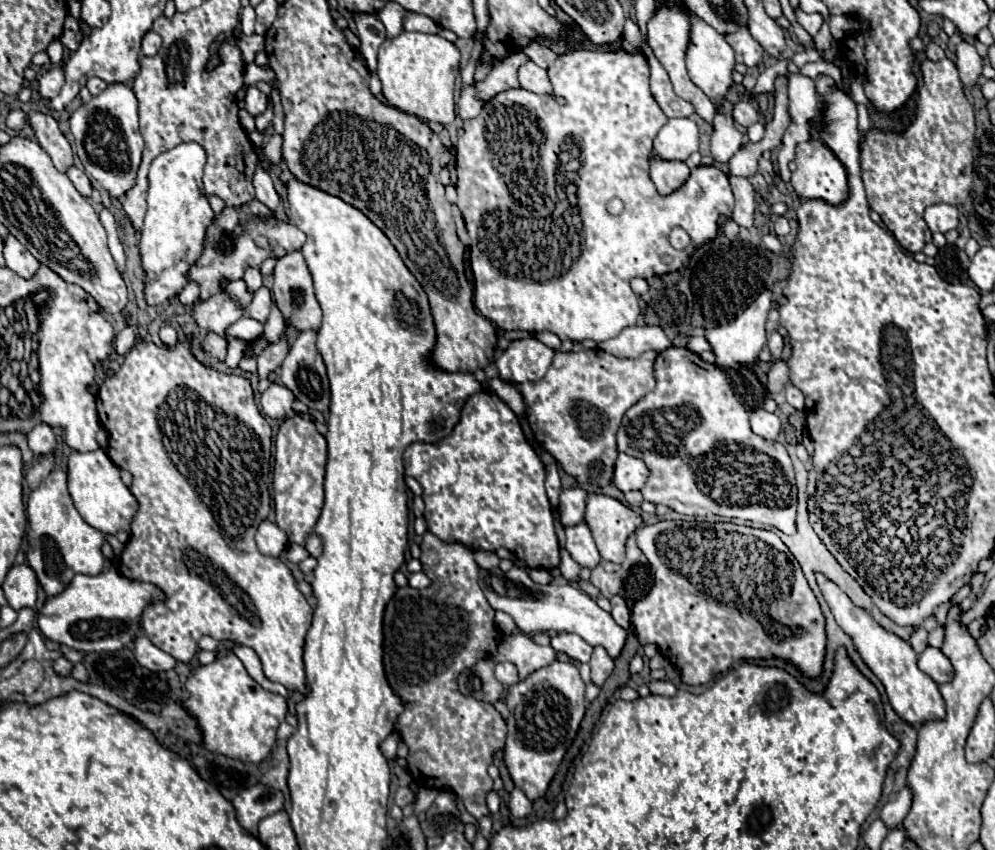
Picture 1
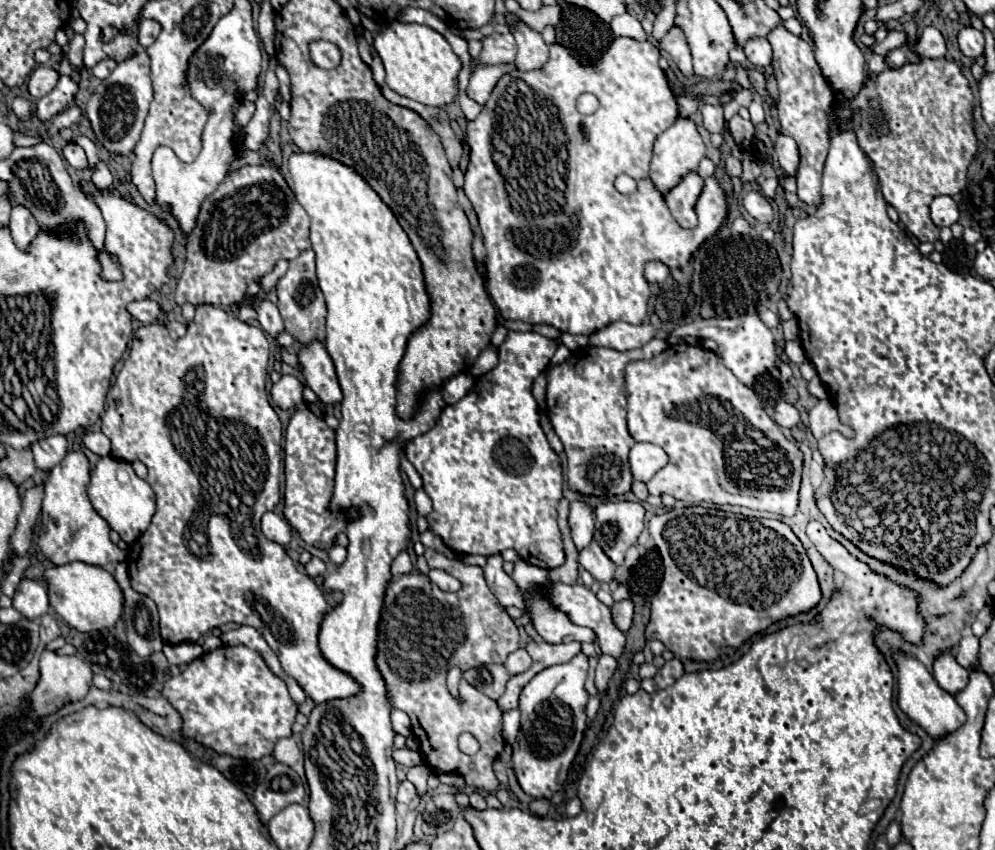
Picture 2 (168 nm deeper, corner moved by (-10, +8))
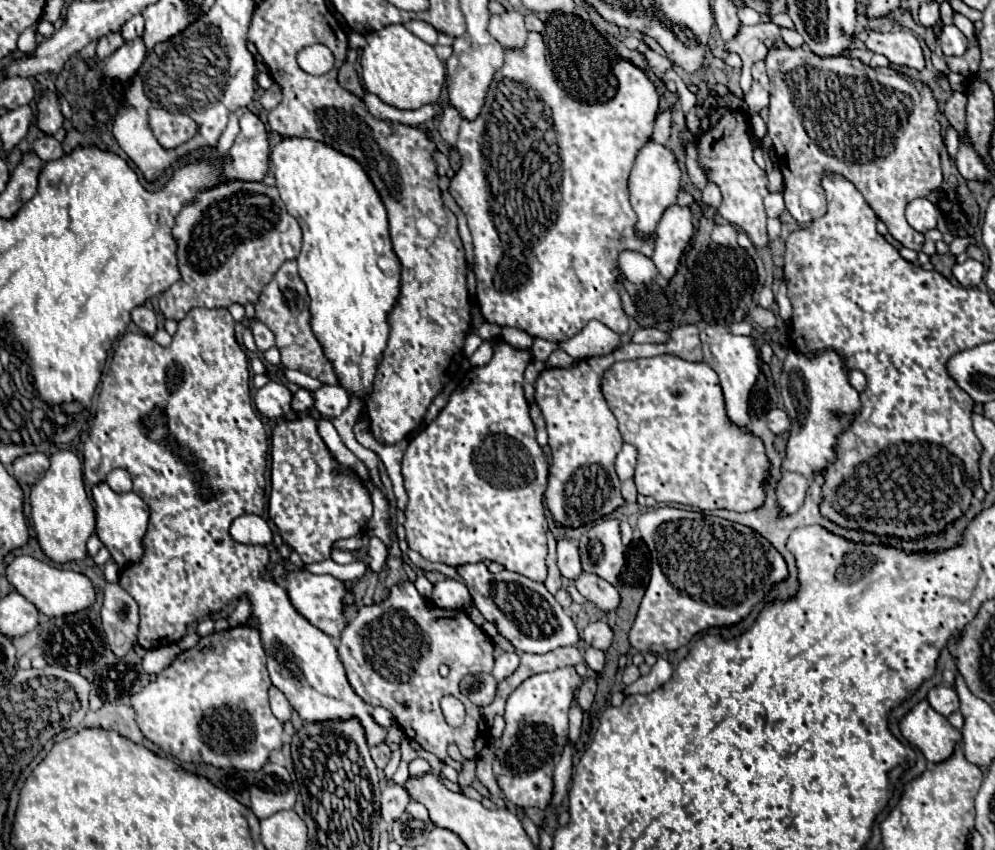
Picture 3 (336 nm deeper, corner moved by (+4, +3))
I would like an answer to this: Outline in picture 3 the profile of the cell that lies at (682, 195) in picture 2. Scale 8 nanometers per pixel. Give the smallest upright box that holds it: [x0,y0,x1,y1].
[652,204,694,282]

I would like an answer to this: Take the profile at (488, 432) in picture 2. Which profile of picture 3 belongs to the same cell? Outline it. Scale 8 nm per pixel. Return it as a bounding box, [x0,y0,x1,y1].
[402,342,548,582]

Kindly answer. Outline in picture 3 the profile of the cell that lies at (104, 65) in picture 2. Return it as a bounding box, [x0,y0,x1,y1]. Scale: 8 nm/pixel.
[96,32,124,62]

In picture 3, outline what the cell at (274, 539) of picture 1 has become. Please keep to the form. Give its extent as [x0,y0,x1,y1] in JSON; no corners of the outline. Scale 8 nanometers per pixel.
[230,514,272,544]

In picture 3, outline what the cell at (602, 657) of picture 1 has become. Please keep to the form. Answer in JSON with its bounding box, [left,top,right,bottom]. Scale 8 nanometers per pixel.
[578,678,596,712]

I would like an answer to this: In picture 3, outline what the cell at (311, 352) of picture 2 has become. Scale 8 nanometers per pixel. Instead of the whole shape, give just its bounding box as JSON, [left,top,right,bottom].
[314,386,348,418]

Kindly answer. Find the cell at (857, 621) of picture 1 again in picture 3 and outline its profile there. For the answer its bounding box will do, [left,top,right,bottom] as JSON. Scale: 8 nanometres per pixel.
[900,700,960,764]

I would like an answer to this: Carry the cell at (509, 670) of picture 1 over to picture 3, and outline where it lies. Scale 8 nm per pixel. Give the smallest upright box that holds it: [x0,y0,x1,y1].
[492,652,520,682]

